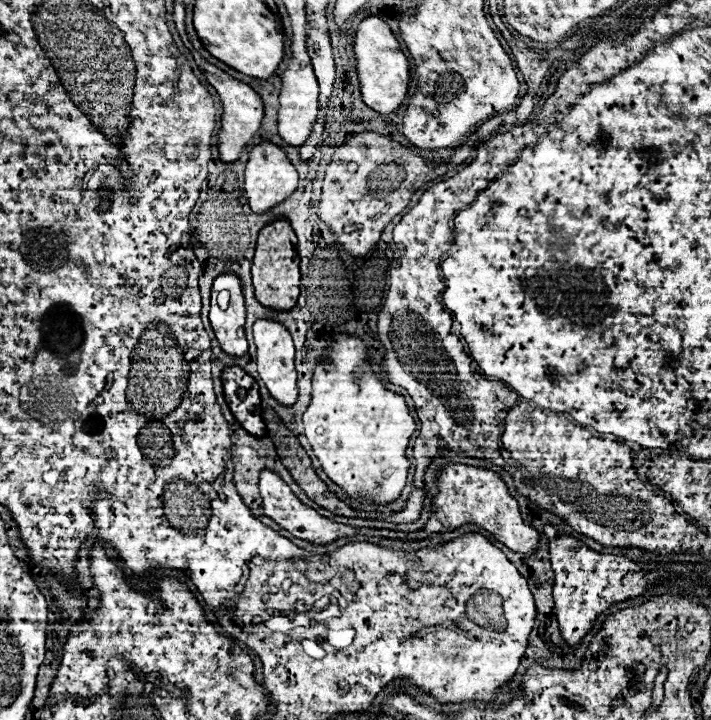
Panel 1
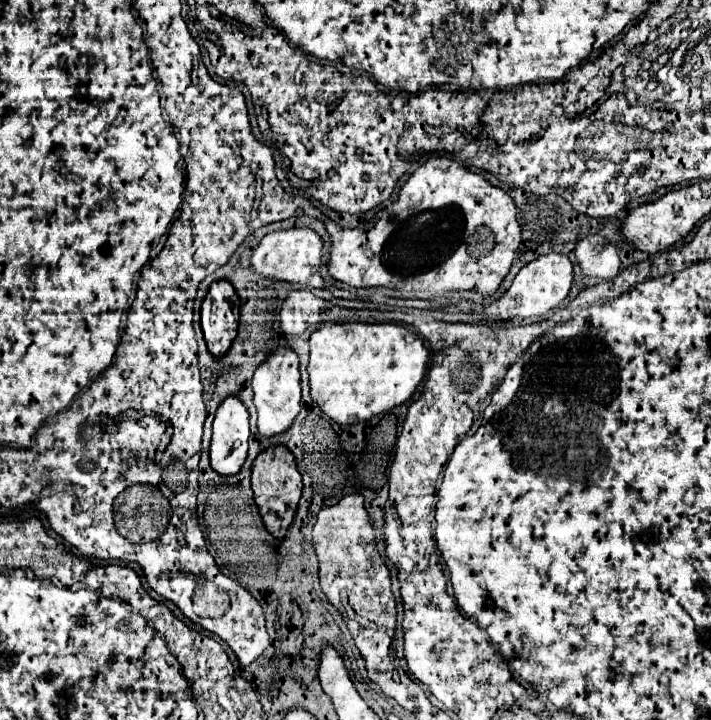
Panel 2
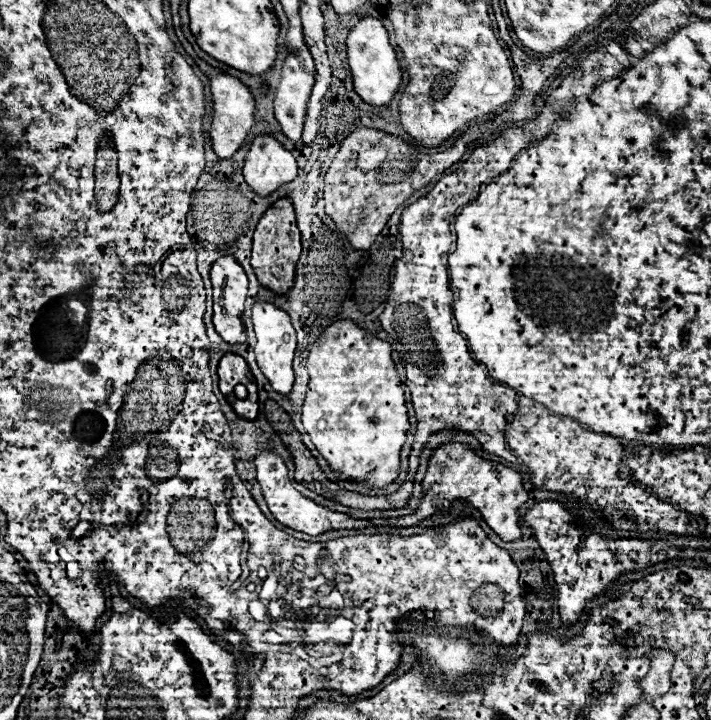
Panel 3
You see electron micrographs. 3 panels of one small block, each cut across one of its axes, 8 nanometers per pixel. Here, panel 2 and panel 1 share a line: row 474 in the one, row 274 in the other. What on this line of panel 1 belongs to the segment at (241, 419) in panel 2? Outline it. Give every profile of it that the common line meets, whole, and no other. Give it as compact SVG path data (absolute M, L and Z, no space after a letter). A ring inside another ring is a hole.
M230 272L220 274L212 286L210 324L220 342L220 348L228 356L244 356L244 352L248 350L248 342L244 336L244 318L246 318L246 310L244 310L240 280ZM222 290L230 292L230 306L226 310L220 310L216 304L216 296Z

